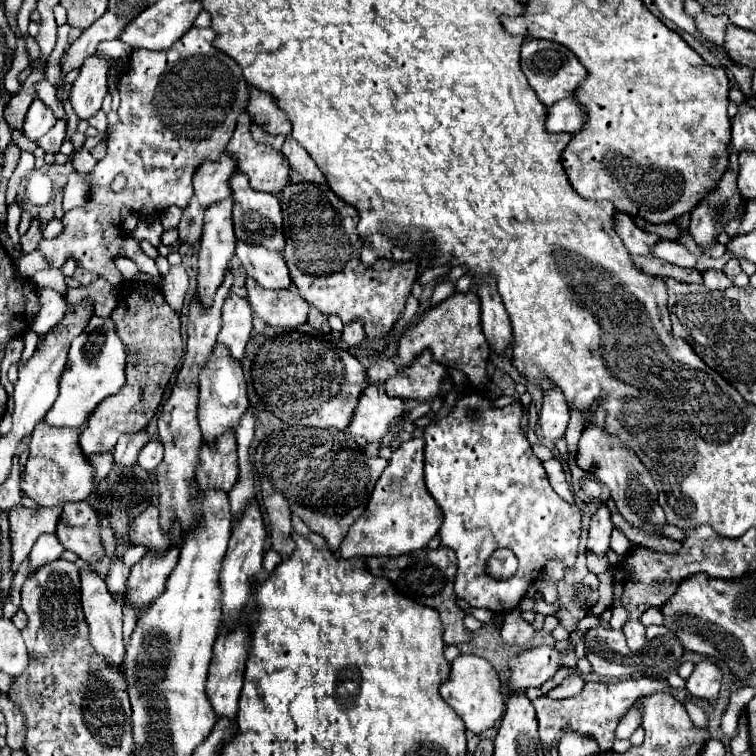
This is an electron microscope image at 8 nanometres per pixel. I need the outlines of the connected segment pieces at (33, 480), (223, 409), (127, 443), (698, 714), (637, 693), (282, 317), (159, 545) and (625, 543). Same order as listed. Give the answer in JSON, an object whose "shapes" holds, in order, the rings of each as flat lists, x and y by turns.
{"shapes":[[[41,420,29,442,29,460,25,466,25,476,21,480,21,490,31,496,39,506,59,506,65,502,87,500,93,492,91,478,95,474,93,466,81,456,79,448,79,426,77,428,53,428]],[[217,344,207,358,207,364,199,372,199,424,203,430,203,440,213,444,217,436,227,430,235,430,241,412,249,408,247,384,239,360,235,360,225,344]],[[137,432,133,436,121,436,121,440,117,442,117,448,113,450,113,458,115,464,123,470,123,468,131,468,137,462,137,456,141,452,141,448,149,442,147,432]],[[687,702,685,703,685,708,692,722,695,722,695,726,699,726,699,728,705,728,707,726,707,716,705,716,705,712,699,706,693,702]],[[627,678,617,684,587,682,581,694,567,698,567,700,553,700,549,696,539,696,533,700,533,706,537,710,537,720,539,720,539,736,545,744,553,746,553,742,561,736,563,726,565,726,567,730,581,732,581,734,595,738,601,752,605,752,613,746,615,728,621,722,623,714,631,708,635,698,641,698,641,696,653,694,653,692,669,692,669,686,659,680,651,680,651,678]],[[247,278,247,300,253,312,261,316,267,326,283,332,297,330,309,316,309,304,299,296,297,288,291,288,289,292,273,292]],[[149,506,139,514,129,526,129,538,133,544,145,544,149,550,167,550,173,542,181,538,181,524,175,520,169,530,163,530,157,516,157,506]],[[615,530,611,536,610,546,615,553,626,553,630,548,631,542,625,538,625,534,621,530]]]}

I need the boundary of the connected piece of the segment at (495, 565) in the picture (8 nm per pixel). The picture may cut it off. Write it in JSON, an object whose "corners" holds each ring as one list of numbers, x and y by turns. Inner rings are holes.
{"corners":[[497,550,489,558,486,571,497,580,507,580,517,572,517,558,509,550]]}

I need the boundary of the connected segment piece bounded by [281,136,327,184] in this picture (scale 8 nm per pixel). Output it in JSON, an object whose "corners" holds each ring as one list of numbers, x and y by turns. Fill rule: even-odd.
{"corners":[[293,136,285,138,285,144,283,144,281,152,285,154,285,158,289,160,289,166,293,170,291,182,295,182,295,184,299,184,299,182,327,184,323,172,317,168,317,164,309,158,309,154,305,152,305,148,299,146,299,142]]}

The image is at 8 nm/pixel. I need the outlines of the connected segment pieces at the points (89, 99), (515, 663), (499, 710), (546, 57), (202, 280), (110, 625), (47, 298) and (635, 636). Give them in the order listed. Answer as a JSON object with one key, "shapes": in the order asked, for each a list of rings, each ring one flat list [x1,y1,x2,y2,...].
{"shapes":[[[99,54,89,56,81,66,81,72,69,94,69,102,81,120,89,120,101,110,101,102,107,94,107,78,111,66,113,62]],[[537,646,527,652,523,652,517,658,509,660,511,668,511,680,509,684,513,688,531,688,531,686,541,686,547,682,557,668,561,668,561,660,567,656,567,652,559,652,551,646]],[[461,654,451,664,451,680,447,680,441,686,441,696,459,714,459,718,465,722,467,730,471,730,473,734,481,734,481,732,493,728,505,712,505,698,503,698,501,688,503,688,503,684,491,662,487,662,481,656]],[[529,38,527,42,523,42,521,46,521,68,523,74,529,80,529,86,537,92,537,96,541,98,541,102,549,108,555,102,563,100,563,98,571,98,575,96,575,90,579,88,579,84,587,78,587,70,585,66,579,62,579,58,565,46,551,42,551,40,539,40,539,38]],[[225,198,221,202,215,202,207,208,205,212,205,226,203,226,203,236,199,242,199,278,197,278,197,296,203,304,203,308,209,308,215,296,215,290,223,282,225,270,231,264,231,258,235,254,235,244,237,238,233,234,233,198]],[[81,568,81,604,83,604,83,612,85,612,85,620,89,624,89,640,91,640,91,646,95,648,95,652,99,656,105,658,105,662,119,670,121,668,121,662,123,662,123,656,125,656,125,642,123,642,123,614,121,614,121,602,115,600,107,588,105,588,105,582,95,574,91,572,89,568]],[[51,288,37,290,37,296,39,296,39,312,31,318,31,330,33,332,45,332,45,330,53,328,55,322,61,320,63,310,65,310,65,302]],[[629,620,623,626,623,634,625,634,627,646,631,650,639,650,643,646,643,642,645,642,645,626,639,620]]]}

